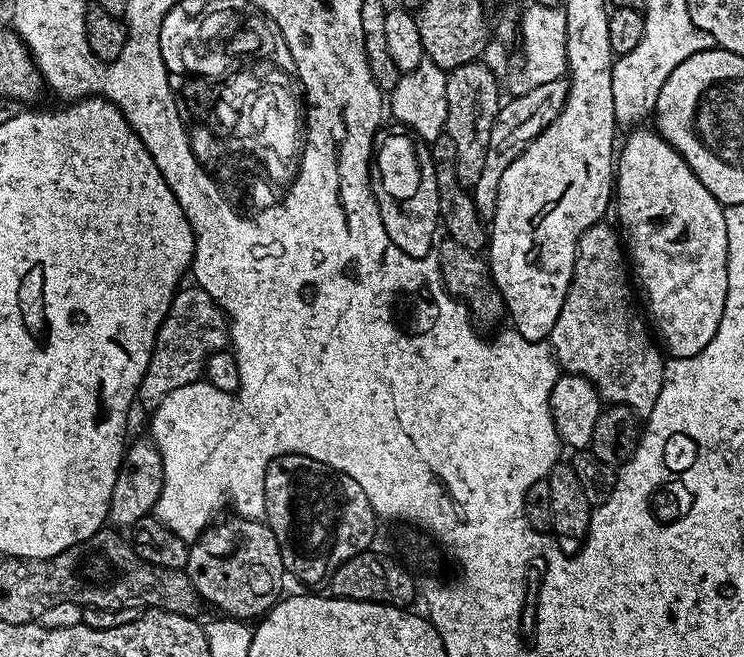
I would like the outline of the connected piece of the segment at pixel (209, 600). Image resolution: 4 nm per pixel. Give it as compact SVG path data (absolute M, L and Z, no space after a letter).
M256 518L231 519L205 528L189 547L186 571L205 605L221 608L225 617L252 622L263 617L281 599L286 569L278 542L267 523L259 524Z

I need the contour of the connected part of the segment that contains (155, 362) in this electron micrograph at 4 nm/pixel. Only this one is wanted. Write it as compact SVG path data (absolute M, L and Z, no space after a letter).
M195 286L181 287L172 300L172 305L168 311L168 317L162 322L162 326L156 335L156 345L152 351L150 362L146 366L146 374L140 383L138 393L139 407L155 410L170 394L174 394L180 386L188 386L190 383L199 381L204 376L204 364L215 352L225 351L230 344L230 321L224 315L224 311L216 305L214 298L206 294L206 290Z

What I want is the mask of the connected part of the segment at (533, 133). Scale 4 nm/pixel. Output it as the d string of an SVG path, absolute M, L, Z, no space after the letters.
M561 78L554 82L542 82L542 86L534 86L534 90L521 96L512 96L501 103L500 112L490 130L485 166L478 182L470 189L481 220L490 222L494 218L498 206L498 182L502 182L506 166L510 166L510 162L514 162L514 158L518 158L518 154L522 154L526 146L530 146L530 142L534 142L534 138L538 138L538 134L542 134L542 130L546 130L554 118L558 118L567 97L568 81Z

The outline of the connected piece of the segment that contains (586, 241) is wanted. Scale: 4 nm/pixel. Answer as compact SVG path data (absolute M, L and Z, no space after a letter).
M601 222L590 226L590 230L582 234L576 247L572 281L564 299L562 314L558 314L558 322L554 322L550 343L556 362L565 373L589 380L598 390L601 401L624 404L637 417L646 418L654 410L654 402L658 402L666 360L645 317L642 312L640 317L640 312L632 301L633 285L630 283L630 268L626 263L626 248L617 229L613 225L612 228L608 222Z

